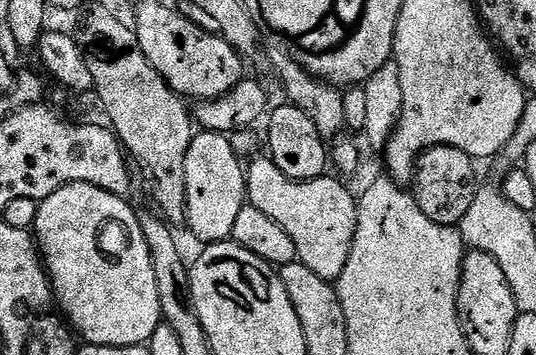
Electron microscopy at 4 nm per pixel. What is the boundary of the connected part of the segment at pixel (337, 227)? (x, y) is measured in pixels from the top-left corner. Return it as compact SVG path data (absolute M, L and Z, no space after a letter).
M255 158L246 165L245 171L247 173L247 199L253 206L257 206L257 210L261 210L269 218L273 218L273 222L277 222L281 226L281 230L285 230L285 234L289 234L289 238L293 238L293 246L297 246L297 254L299 255L298 263L309 266L309 270L313 270L313 274L318 274L321 278L330 280L332 282L338 281L341 270L345 270L345 262L349 262L349 250L353 246L353 234L357 230L357 214L359 213L359 206L356 197L351 197L351 192L346 188L342 179L330 180L330 175L324 174L317 180L291 180L285 174L281 174L281 170L277 170L277 166L270 158Z

